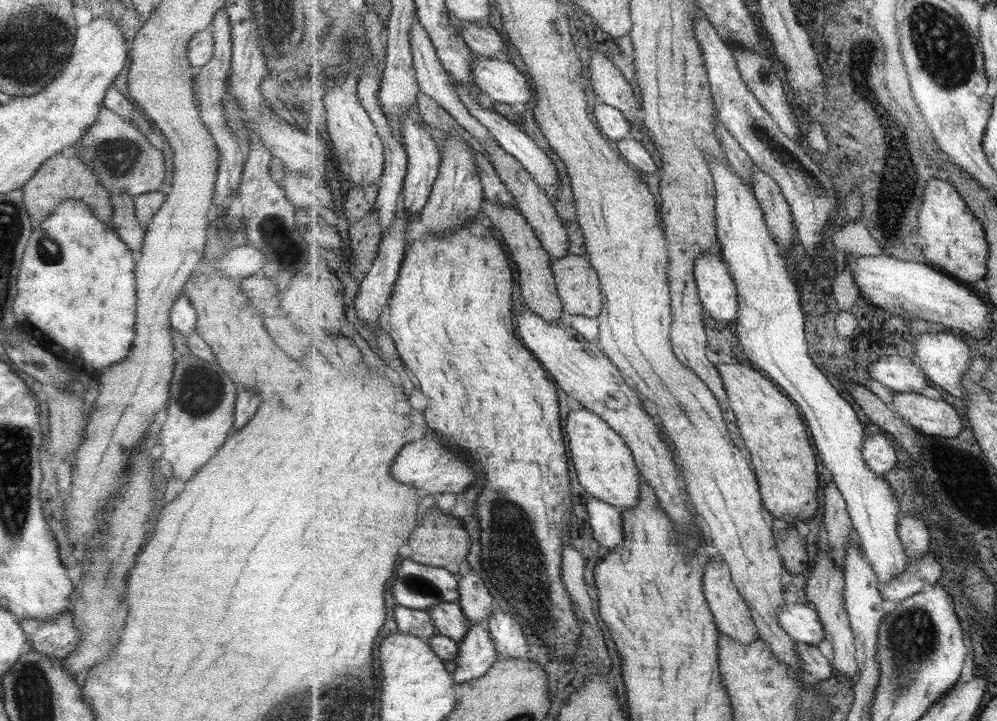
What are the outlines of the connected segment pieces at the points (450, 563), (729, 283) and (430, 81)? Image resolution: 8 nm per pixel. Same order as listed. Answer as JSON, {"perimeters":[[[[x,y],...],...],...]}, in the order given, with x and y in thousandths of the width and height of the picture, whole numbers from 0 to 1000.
{"perimeters":[[[[438,706],[423,712],[423,723],[414,738],[410,752],[412,760],[411,775],[428,785],[437,785],[438,788],[447,788],[454,796],[458,796],[462,791],[462,779],[466,779],[468,768],[471,766],[473,749],[469,735],[466,735],[464,725],[454,714],[443,713]]],[[[720,350],[699,356],[696,381],[701,413],[710,434],[727,447],[740,440],[740,399],[732,372]]],[[[420,28],[416,29],[415,35],[412,37],[411,49],[413,76],[415,78],[415,93],[423,128],[436,139],[441,148],[451,158],[458,171],[464,176],[466,182],[476,190],[478,196],[481,196],[481,198],[494,197],[494,200],[501,202],[501,198],[496,196],[496,190],[492,187],[492,182],[484,175],[478,164],[474,162],[472,155],[470,155],[470,151],[468,151],[468,148],[464,146],[464,141],[462,141],[451,100],[445,93],[445,89],[439,79],[439,69],[436,67],[429,42]]]]}

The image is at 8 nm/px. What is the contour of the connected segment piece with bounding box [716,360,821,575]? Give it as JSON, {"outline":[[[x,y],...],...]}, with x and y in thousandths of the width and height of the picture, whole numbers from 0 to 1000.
{"outline":[[[739,499],[737,505],[719,503],[718,509],[724,517],[732,564],[748,621],[752,626],[766,702],[776,716],[774,732],[778,759],[791,796],[807,798],[814,779],[809,771],[807,748],[799,738],[796,725],[799,721],[811,721],[819,710],[823,669],[819,655],[819,630],[811,610],[811,596],[807,591],[804,570],[780,533],[755,506]]]}

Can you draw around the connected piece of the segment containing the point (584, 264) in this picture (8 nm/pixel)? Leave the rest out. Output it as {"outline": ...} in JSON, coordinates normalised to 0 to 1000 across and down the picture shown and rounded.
{"outline":[[[571,352],[554,359],[557,394],[564,412],[566,433],[577,438],[599,440],[606,426],[601,379],[592,359]]]}

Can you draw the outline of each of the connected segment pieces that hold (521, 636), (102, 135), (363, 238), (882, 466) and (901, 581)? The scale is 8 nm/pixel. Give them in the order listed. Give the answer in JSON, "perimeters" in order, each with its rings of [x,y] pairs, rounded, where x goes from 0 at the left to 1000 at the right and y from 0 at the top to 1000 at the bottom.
{"perimeters":[[[[495,838],[494,854],[488,860],[488,865],[496,889],[501,915],[529,911],[531,906],[529,885],[519,857],[509,854],[507,846],[498,843],[498,838]]],[[[105,150],[97,158],[95,171],[91,176],[87,176],[87,182],[79,191],[79,202],[76,204],[77,215],[95,241],[97,252],[106,261],[110,269],[113,265],[126,266],[133,276],[134,298],[139,307],[139,311],[145,316],[155,293],[161,286],[164,279],[165,269],[157,265],[164,251],[164,216],[157,205],[154,205],[141,183],[133,172],[125,169],[123,164],[119,164],[117,158],[109,155]]],[[[377,291],[350,312],[348,318],[352,343],[351,380],[357,386],[357,391],[361,391],[374,369],[384,334],[385,319]]],[[[890,602],[870,603],[866,617],[866,632],[880,657],[888,657],[900,646],[898,610]]],[[[931,766],[922,779],[918,779],[908,789],[892,810],[884,809],[882,820],[888,834],[904,835],[918,824],[924,822],[926,816],[936,816],[946,796],[946,785],[940,781],[936,767]]]]}

